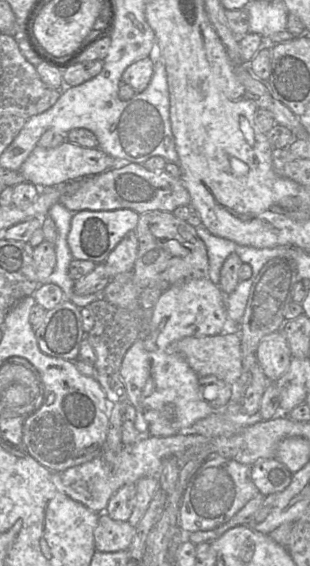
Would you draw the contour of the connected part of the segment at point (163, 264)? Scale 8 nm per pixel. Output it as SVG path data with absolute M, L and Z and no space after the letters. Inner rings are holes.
M146 212L140 214L135 233L138 239L138 253L133 267L133 282L139 290L159 282L173 285L192 279L208 278L209 259L206 246L199 238L196 229L187 221L176 218L172 212ZM171 239L189 249L189 253L177 256L167 253L163 249L163 243Z

